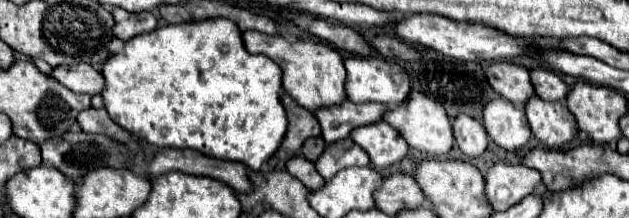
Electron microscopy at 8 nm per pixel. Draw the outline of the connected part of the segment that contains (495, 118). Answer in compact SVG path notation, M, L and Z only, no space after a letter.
M507 99L487 103L487 109L483 111L483 125L489 137L507 151L517 151L531 139L525 111L517 105L511 105Z

